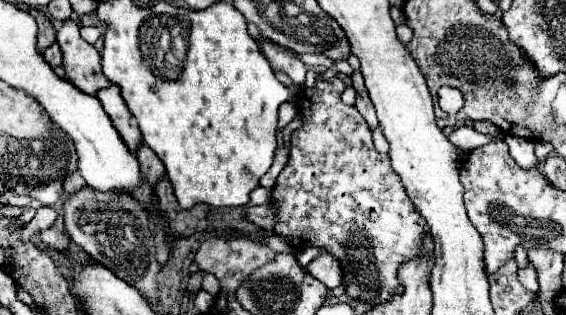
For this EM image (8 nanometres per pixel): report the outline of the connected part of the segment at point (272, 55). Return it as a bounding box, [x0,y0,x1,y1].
[259,37,307,83]

